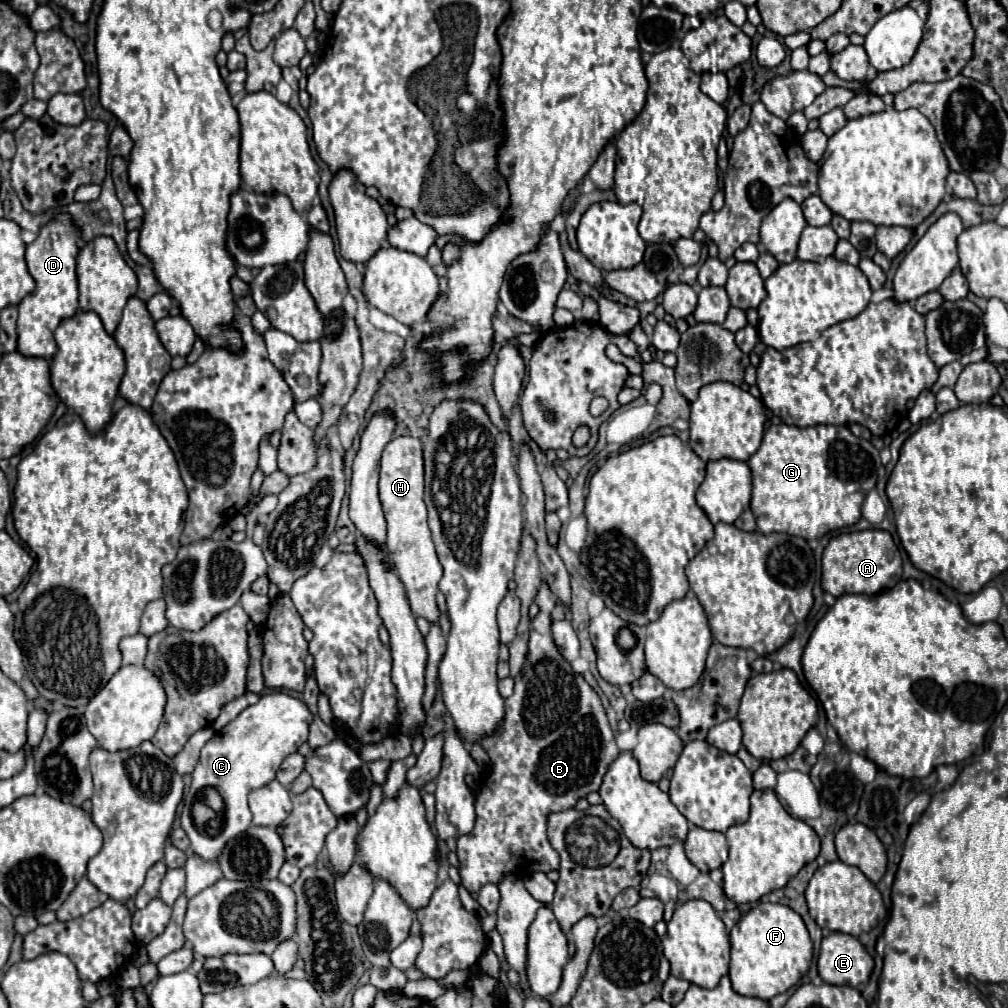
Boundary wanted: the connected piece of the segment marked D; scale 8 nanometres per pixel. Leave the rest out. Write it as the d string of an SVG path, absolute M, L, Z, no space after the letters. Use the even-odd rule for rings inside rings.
M67 214L57 216L39 232L37 240L27 246L27 266L31 276L35 278L35 290L31 296L25 296L19 304L19 318L17 318L17 350L23 356L39 356L51 358L57 352L57 344L53 338L55 328L63 318L71 318L79 304L77 304L77 274L75 262L79 254L79 228L71 224Z

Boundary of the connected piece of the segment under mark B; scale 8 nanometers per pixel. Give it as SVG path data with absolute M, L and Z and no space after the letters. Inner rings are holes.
M543 582L543 588L539 588L539 596L535 598L535 602L541 606L541 612L537 614L537 618L531 620L531 638L529 638L529 652L527 652L527 660L521 668L521 672L515 676L515 692L505 700L505 716L503 720L499 722L499 728L489 734L489 736L483 736L481 738L481 746L483 750L489 754L491 758L491 770L489 774L485 776L483 782L479 782L477 786L477 796L475 796L475 808L477 808L477 822L475 822L475 828L471 834L467 836L459 836L457 838L457 858L459 858L459 874L461 874L461 882L463 886L469 890L469 892L479 892L481 886L485 884L499 884L505 876L513 874L517 878L525 878L525 870L527 872L549 872L549 870L557 870L559 868L559 854L551 848L549 840L547 840L547 816L551 812L561 812L561 810L567 810L567 808L573 808L577 804L579 798L585 798L589 792L595 792L601 784L601 778L603 778L603 772L607 772L607 764L611 764L611 760L615 760L615 756L619 756L619 748L615 744L615 736L613 736L613 730L609 726L609 720L607 720L607 714L605 714L605 708L603 708L603 714L593 706L593 704L601 704L597 692L585 682L585 678L577 672L573 672L573 668L569 666L567 660L563 660L563 656L559 656L559 650L555 648L555 642L551 638L551 610L555 606L555 594L547 588L547 584Z

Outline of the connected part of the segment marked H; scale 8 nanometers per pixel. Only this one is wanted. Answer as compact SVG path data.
M411 436L393 438L383 448L379 498L387 520L389 558L391 562L395 562L399 578L405 584L409 606L413 614L423 616L429 622L437 622L439 610L437 610L435 594L437 594L437 584L441 580L443 568L437 560L431 532L427 526L427 508L423 502L423 452L421 452L421 442L417 438L411 438Z

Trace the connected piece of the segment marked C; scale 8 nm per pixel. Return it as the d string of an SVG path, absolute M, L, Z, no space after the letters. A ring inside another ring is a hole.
M287 692L263 694L257 704L247 706L235 720L225 728L215 732L215 736L205 744L201 760L193 772L191 790L185 794L187 800L181 814L181 826L191 840L191 852L213 860L223 850L223 844L251 826L251 812L247 806L247 794L253 788L261 788L275 778L285 756L297 752L297 748L307 742L309 724L313 714L301 698L289 696ZM207 788L215 788L223 798L225 818L211 818L207 822L197 822L193 816L195 802L201 802Z

